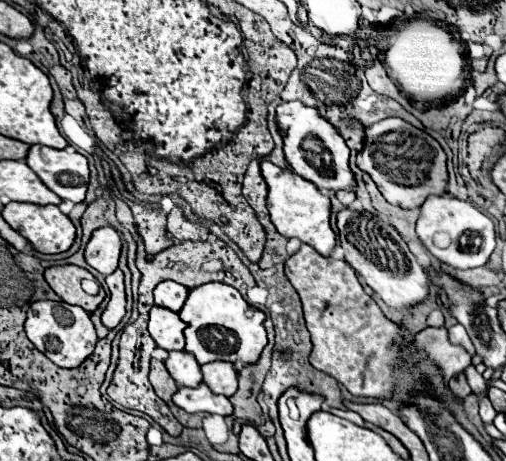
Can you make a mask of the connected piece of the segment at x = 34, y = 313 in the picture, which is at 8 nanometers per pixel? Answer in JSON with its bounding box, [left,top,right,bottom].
[26,301,98,369]

